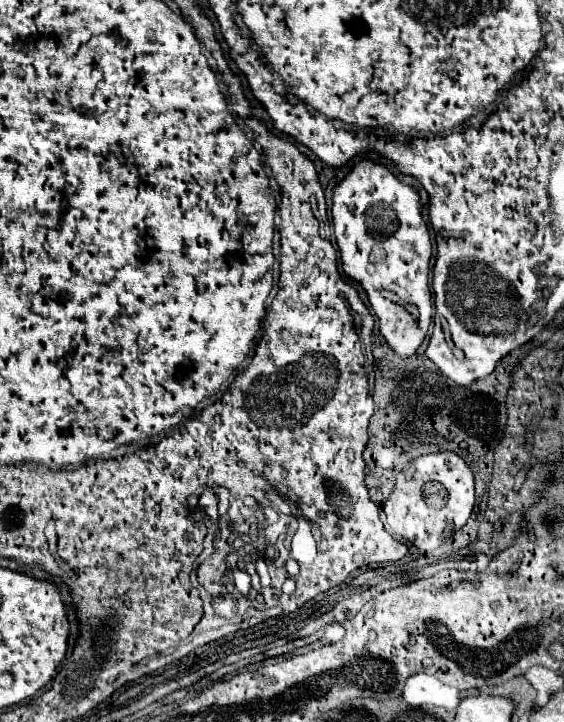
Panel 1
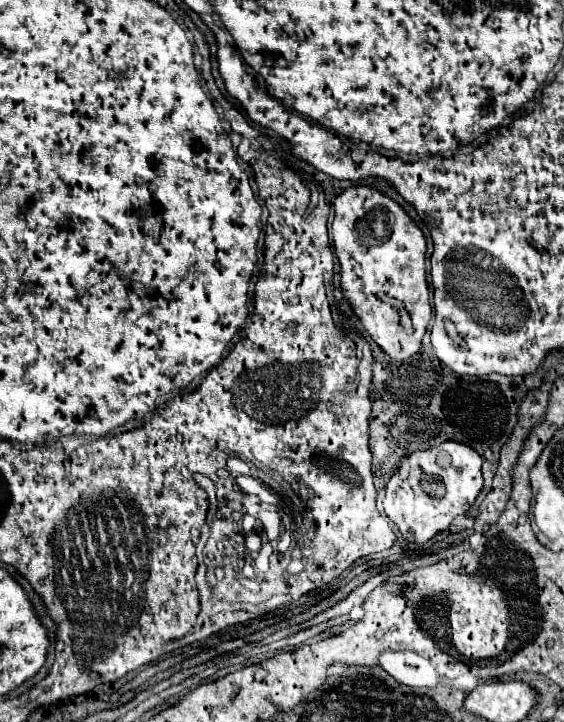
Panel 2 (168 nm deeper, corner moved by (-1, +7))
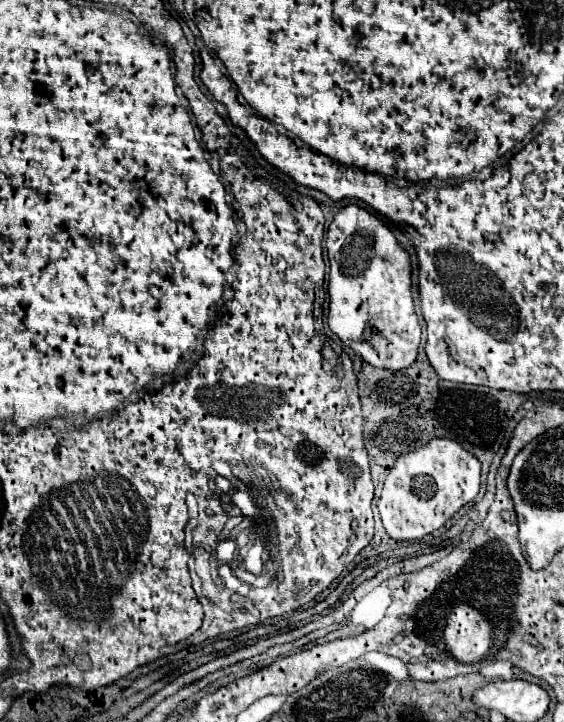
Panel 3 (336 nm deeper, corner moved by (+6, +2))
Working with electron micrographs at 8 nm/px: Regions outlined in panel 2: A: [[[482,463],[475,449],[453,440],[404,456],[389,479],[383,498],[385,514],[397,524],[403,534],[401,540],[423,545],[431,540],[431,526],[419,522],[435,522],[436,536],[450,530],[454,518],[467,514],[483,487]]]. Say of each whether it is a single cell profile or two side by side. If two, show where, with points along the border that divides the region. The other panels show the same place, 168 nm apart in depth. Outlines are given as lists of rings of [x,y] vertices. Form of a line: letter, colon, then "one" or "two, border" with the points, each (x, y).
A: one

